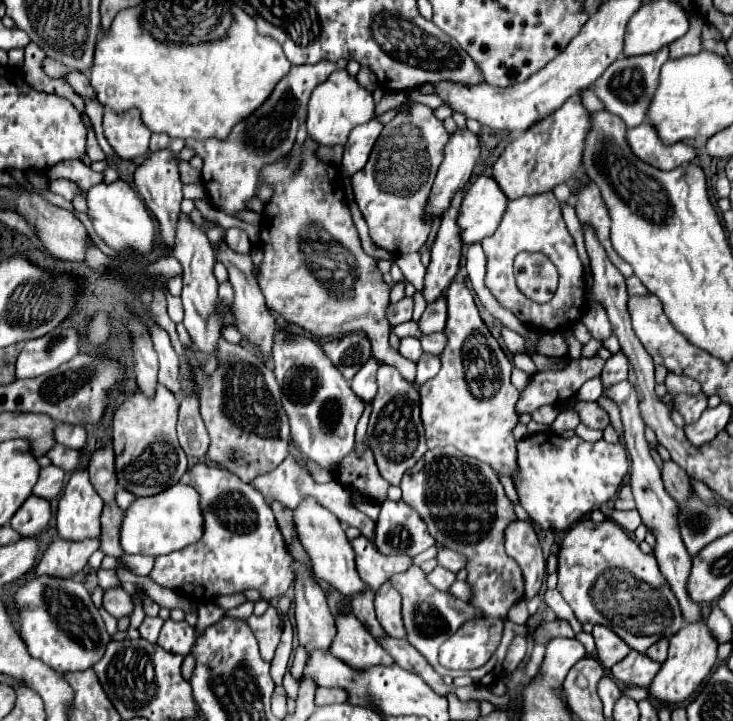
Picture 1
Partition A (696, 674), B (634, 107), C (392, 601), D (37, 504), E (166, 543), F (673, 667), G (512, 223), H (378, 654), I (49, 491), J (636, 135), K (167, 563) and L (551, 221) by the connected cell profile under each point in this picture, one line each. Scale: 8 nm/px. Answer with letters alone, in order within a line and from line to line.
A F
B
C
D
E
G L
H
I
J
K

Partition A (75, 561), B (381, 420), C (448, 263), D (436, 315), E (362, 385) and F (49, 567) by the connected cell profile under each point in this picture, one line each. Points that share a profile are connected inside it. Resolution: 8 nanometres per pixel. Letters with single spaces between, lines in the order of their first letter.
A F
B
C
D
E

